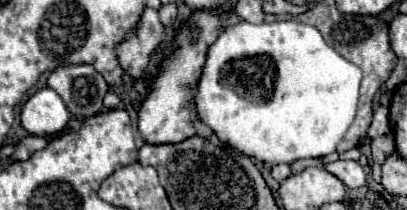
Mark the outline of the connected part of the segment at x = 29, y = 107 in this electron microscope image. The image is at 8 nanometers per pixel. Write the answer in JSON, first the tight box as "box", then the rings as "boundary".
{"box":[20,88,72,136],"boundary":[[[42,88],[40,92],[32,94],[20,110],[20,122],[24,130],[34,136],[52,136],[66,128],[72,114],[68,112],[62,98],[50,90]]]}

